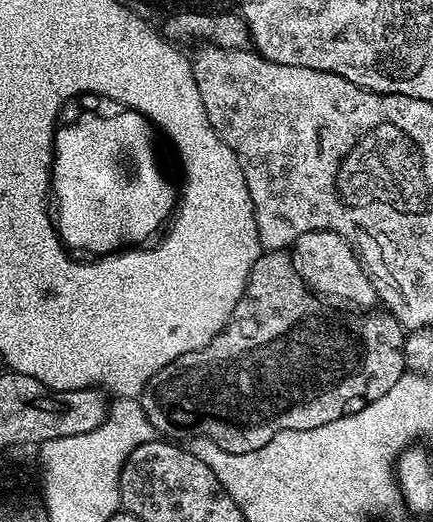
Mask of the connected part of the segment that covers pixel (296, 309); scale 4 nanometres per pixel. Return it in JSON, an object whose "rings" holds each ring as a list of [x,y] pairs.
{"rings":[[[264,250],[257,257],[253,269],[247,278],[246,296],[240,300],[237,313],[231,316],[226,327],[220,331],[217,338],[208,347],[203,347],[200,351],[190,351],[187,355],[182,355],[174,359],[169,365],[165,365],[145,386],[141,396],[141,406],[145,417],[155,426],[156,432],[163,437],[173,437],[169,435],[187,435],[196,439],[208,439],[213,441],[221,449],[229,453],[253,453],[268,443],[279,431],[304,431],[305,429],[317,429],[321,425],[329,425],[329,421],[337,421],[341,416],[348,414],[350,405],[354,399],[359,399],[363,403],[377,401],[377,397],[385,397],[393,385],[405,374],[405,364],[403,362],[403,340],[405,338],[405,328],[390,310],[375,311],[368,310],[366,313],[359,313],[356,319],[351,319],[348,323],[330,323],[323,319],[323,311],[319,308],[320,300],[316,298],[310,287],[304,283],[303,278],[297,273],[297,269],[291,264],[291,256],[286,250],[268,251]]]}

